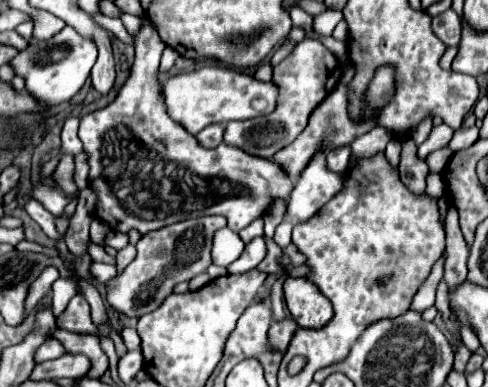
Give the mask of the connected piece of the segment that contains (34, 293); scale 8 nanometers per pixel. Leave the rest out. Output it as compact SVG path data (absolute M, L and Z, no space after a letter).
M48 266L44 268L44 272L38 276L38 280L32 282L32 288L28 288L28 300L24 302L26 306L26 312L24 312L24 318L30 316L30 312L36 308L36 304L40 304L40 300L52 290L52 284L60 278L58 270L54 266Z

